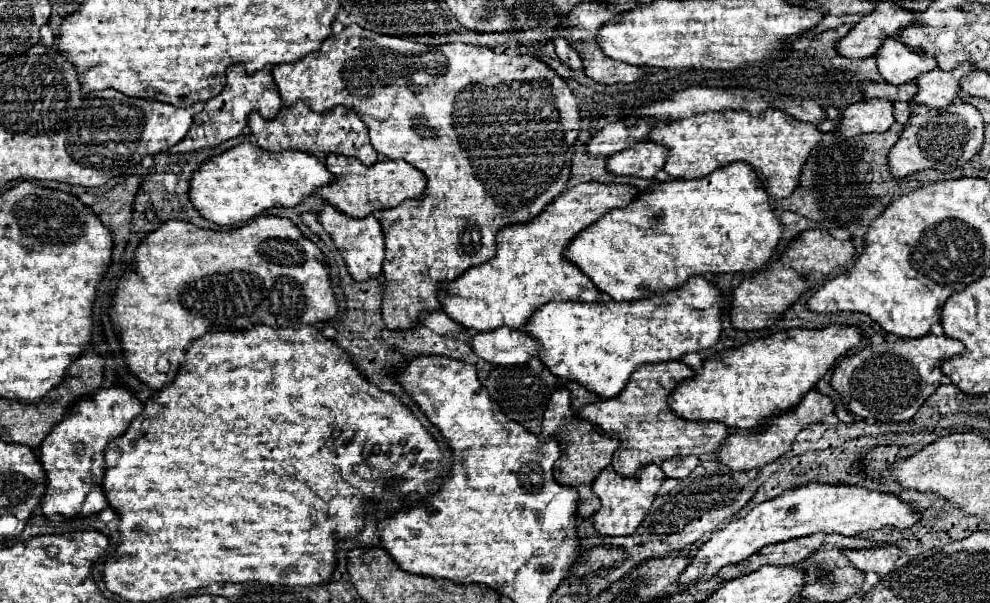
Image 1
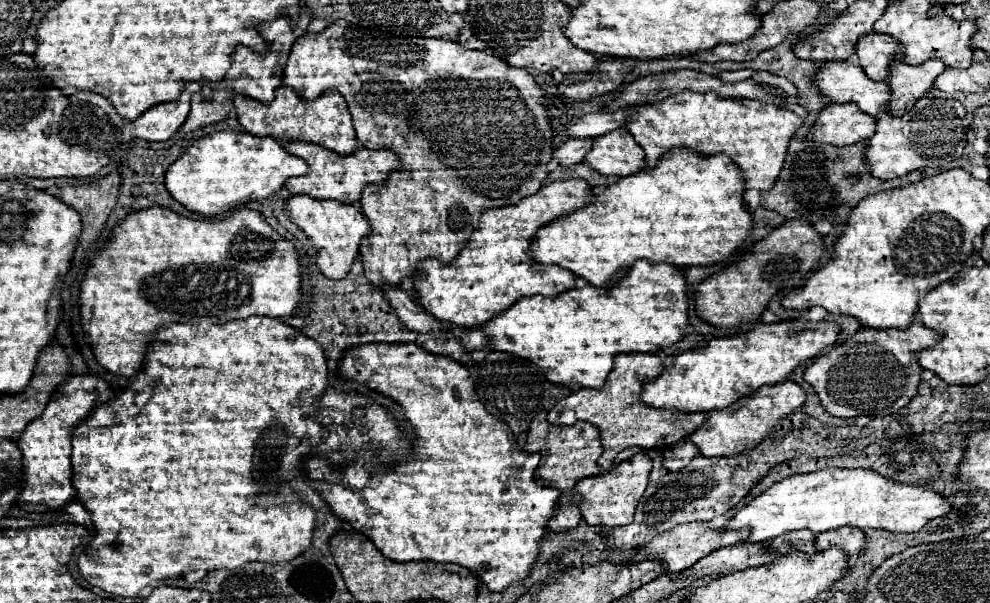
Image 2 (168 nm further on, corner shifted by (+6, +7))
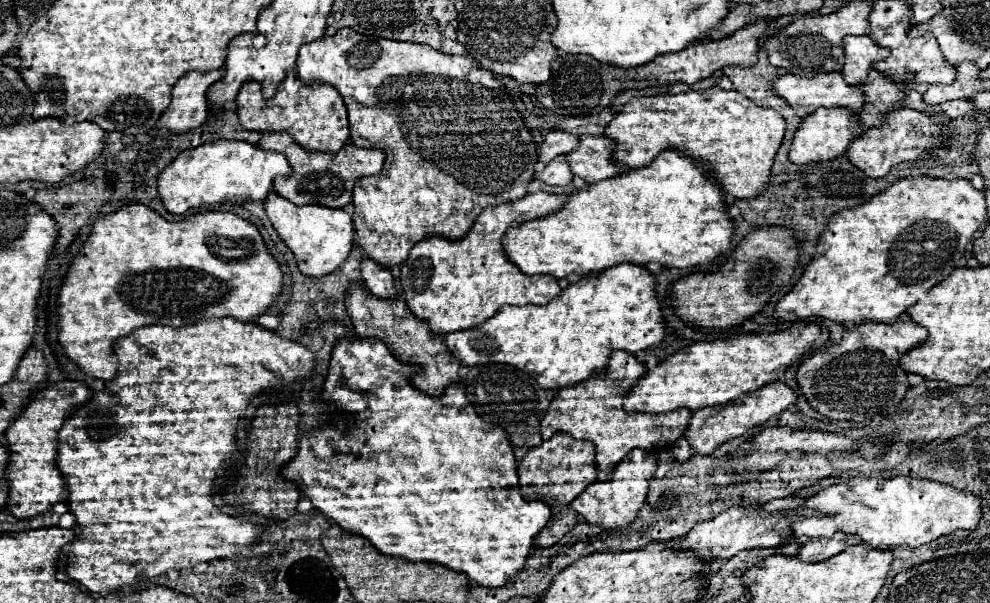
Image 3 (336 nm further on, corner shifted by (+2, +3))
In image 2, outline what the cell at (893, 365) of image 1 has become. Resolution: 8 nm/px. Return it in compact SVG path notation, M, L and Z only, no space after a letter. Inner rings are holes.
M918 320L906 330L872 330L864 326L844 344L818 354L816 360L806 366L804 380L814 386L822 406L832 416L886 416L906 406L918 390L922 368L916 360L916 350L936 344L940 338L938 332L932 332Z

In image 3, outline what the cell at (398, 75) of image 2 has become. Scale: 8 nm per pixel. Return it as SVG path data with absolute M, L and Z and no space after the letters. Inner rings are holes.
M342 28L334 36L324 36L320 40L314 40L310 44L300 46L298 60L296 60L296 72L304 84L316 84L316 82L330 84L342 94L346 108L348 108L350 140L354 146L380 148L388 154L382 172L376 176L358 180L354 186L354 194L352 194L352 204L354 204L352 218L354 218L356 240L358 240L360 248L366 252L366 256L370 260L374 260L376 264L380 264L384 268L392 268L392 266L402 264L408 258L408 252L416 246L416 242L430 238L430 236L442 236L446 240L460 240L460 238L464 238L464 234L470 232L470 228L474 226L474 220L478 218L478 214L484 208L514 202L514 200L520 200L528 194L528 184L534 180L534 174L536 174L534 166L538 162L538 146L534 142L532 130L526 126L524 118L520 116L520 112L514 106L512 96L502 86L502 82L496 78L496 74L488 72L486 68L480 68L480 64L476 64L476 60L472 60L472 56L452 56L452 54L444 54L440 50L434 50L432 46L426 46L426 44L398 42L398 40L386 40L386 38L380 38L380 42L378 42L370 36L354 32L352 28Z

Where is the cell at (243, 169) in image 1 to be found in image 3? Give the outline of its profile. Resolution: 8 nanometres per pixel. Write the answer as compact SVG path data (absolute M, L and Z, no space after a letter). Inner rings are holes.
M216 140L198 148L182 152L158 176L158 194L172 214L184 214L190 208L214 204L246 204L252 200L266 200L278 176L288 178L292 166L280 152L260 150L250 142Z

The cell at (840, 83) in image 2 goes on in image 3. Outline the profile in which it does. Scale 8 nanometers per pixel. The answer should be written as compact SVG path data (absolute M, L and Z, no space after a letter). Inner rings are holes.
M842 72L814 74L812 78L800 78L796 74L784 74L776 80L774 90L786 98L796 110L820 108L820 106L842 106L848 110L862 110L864 92L858 86L844 82Z

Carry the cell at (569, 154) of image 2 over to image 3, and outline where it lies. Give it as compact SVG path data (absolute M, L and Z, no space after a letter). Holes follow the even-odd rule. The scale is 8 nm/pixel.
M560 154L556 156L550 164L546 164L544 170L540 170L536 174L538 180L546 182L546 184L556 184L556 186L566 186L572 182L572 170L568 168L568 162L566 162L566 154Z

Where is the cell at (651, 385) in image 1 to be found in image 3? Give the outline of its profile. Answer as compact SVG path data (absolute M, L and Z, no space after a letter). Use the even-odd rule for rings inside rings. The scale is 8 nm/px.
M614 350L608 362L608 368L600 376L592 376L586 382L576 386L568 386L556 392L544 420L540 422L542 438L548 440L556 432L566 432L580 440L592 440L596 444L596 466L602 472L612 472L612 468L626 458L626 454L634 448L642 448L648 452L660 452L674 446L678 438L682 438L684 428L690 420L690 410L672 410L666 414L640 414L626 412L622 408L626 394L630 388L648 372L648 368L638 362L634 354L624 350Z

